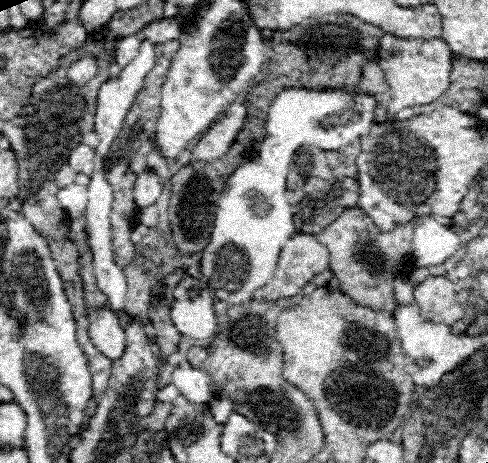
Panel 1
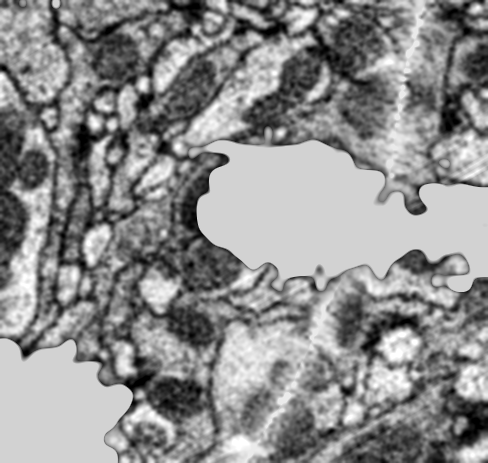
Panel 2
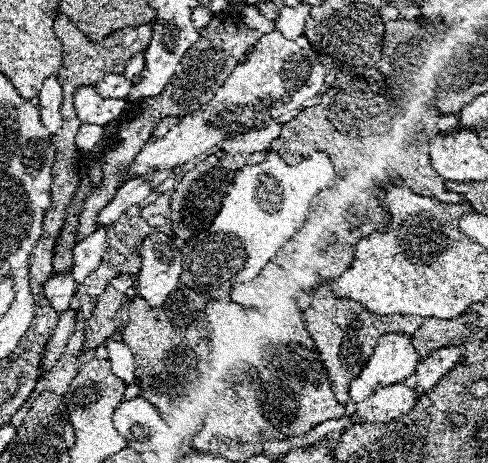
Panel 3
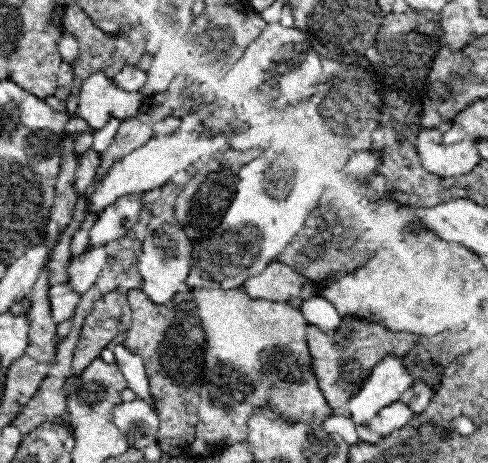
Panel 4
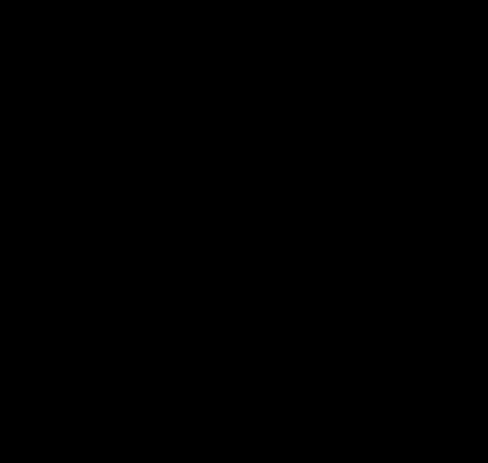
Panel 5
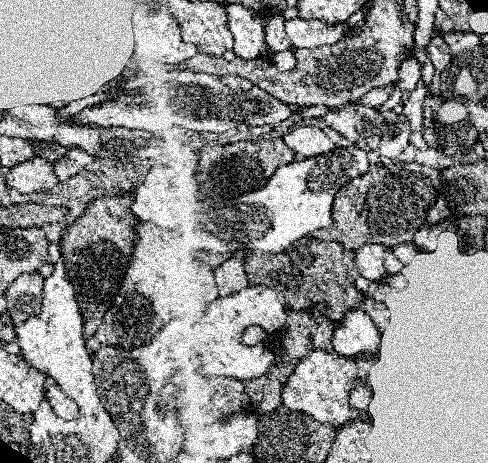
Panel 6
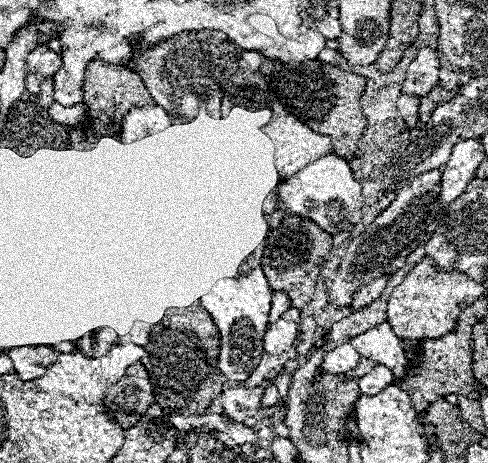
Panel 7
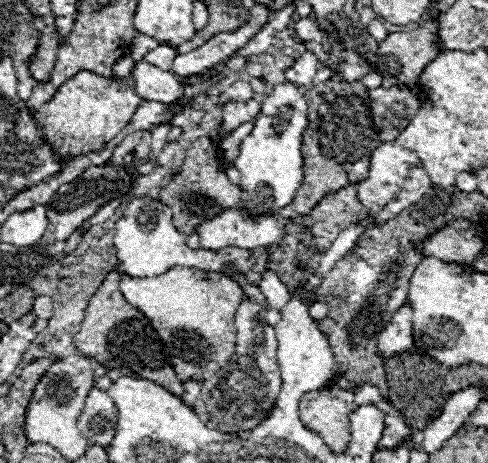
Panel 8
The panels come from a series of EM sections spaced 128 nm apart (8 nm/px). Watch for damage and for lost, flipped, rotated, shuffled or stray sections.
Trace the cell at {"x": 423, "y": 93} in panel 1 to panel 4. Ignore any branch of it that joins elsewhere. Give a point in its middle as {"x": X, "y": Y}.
{"x": 442, "y": 161}

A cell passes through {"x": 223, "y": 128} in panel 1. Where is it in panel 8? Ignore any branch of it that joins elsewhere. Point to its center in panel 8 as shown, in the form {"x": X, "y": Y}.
{"x": 235, "y": 113}

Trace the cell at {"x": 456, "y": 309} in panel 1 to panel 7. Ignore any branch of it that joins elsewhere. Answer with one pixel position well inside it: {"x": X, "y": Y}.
{"x": 42, "y": 64}

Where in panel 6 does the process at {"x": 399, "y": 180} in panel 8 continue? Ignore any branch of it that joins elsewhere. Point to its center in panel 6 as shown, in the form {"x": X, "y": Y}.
{"x": 369, "y": 259}

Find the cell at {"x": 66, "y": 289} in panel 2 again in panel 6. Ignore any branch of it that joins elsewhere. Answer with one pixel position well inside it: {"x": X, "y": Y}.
{"x": 38, "y": 175}

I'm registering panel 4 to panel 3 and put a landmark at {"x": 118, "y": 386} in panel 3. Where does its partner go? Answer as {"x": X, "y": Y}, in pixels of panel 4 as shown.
{"x": 126, "y": 385}

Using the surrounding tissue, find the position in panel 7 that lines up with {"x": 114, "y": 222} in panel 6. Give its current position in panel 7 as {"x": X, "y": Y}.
{"x": 330, "y": 131}

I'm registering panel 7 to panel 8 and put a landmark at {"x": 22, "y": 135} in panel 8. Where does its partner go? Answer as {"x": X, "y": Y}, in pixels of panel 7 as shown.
{"x": 485, "y": 258}

